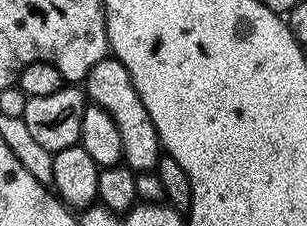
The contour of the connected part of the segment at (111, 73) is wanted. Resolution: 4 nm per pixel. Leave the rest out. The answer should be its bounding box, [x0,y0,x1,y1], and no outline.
[82,57,162,173]

